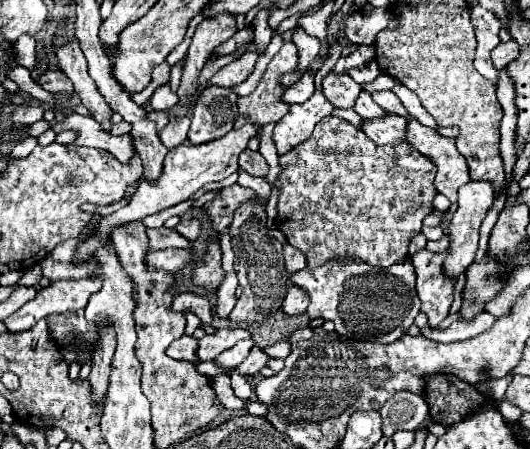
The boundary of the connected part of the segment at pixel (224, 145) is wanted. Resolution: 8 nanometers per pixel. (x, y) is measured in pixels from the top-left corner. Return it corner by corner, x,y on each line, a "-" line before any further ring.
244,125
240,129
232,129
230,133
226,133
224,137
220,137
218,141
210,141
206,145
178,145
174,149
168,151
166,155
166,161
164,161
164,171
162,171
162,177
158,179
158,185
150,185
146,181
140,183
138,191
134,193
134,197
130,199
130,203
122,209
118,209
116,213
112,215
106,215
102,217
102,221
98,223
98,229
94,231
94,237
90,237
90,241
86,245
82,245
82,249
78,249
78,257
76,257
76,263
84,261
90,257
90,253
102,243
102,241
108,241
110,237
110,229
114,229
114,225
124,225
126,221
138,221
138,219
144,219
146,215
152,215
152,213
158,213
166,207
172,207
176,203
182,203
186,199
190,199
200,187
204,187
206,183
216,183
216,181
222,181
226,179
230,173
238,171
238,155
248,147
248,141
252,137
260,137
260,125

